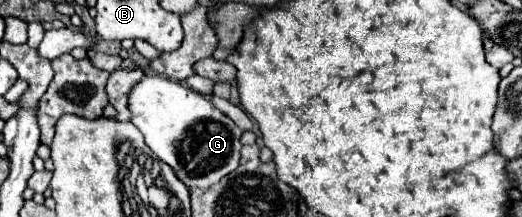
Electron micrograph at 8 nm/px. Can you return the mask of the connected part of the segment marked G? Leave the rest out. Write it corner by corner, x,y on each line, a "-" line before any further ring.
146,75
130,91
130,111
130,121
144,135
146,145
158,159
174,169
176,177
188,189
210,189
238,167
242,131
220,113
212,101
184,87
184,83
160,75

